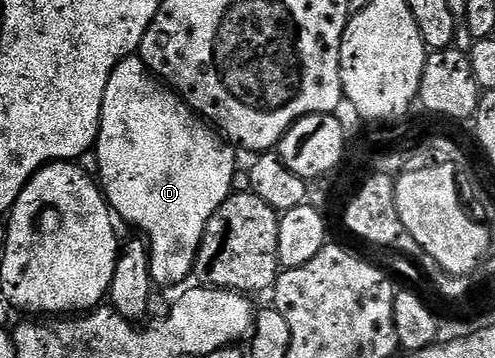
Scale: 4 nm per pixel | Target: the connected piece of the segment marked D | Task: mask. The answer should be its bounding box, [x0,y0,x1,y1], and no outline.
[97,56,239,287]

